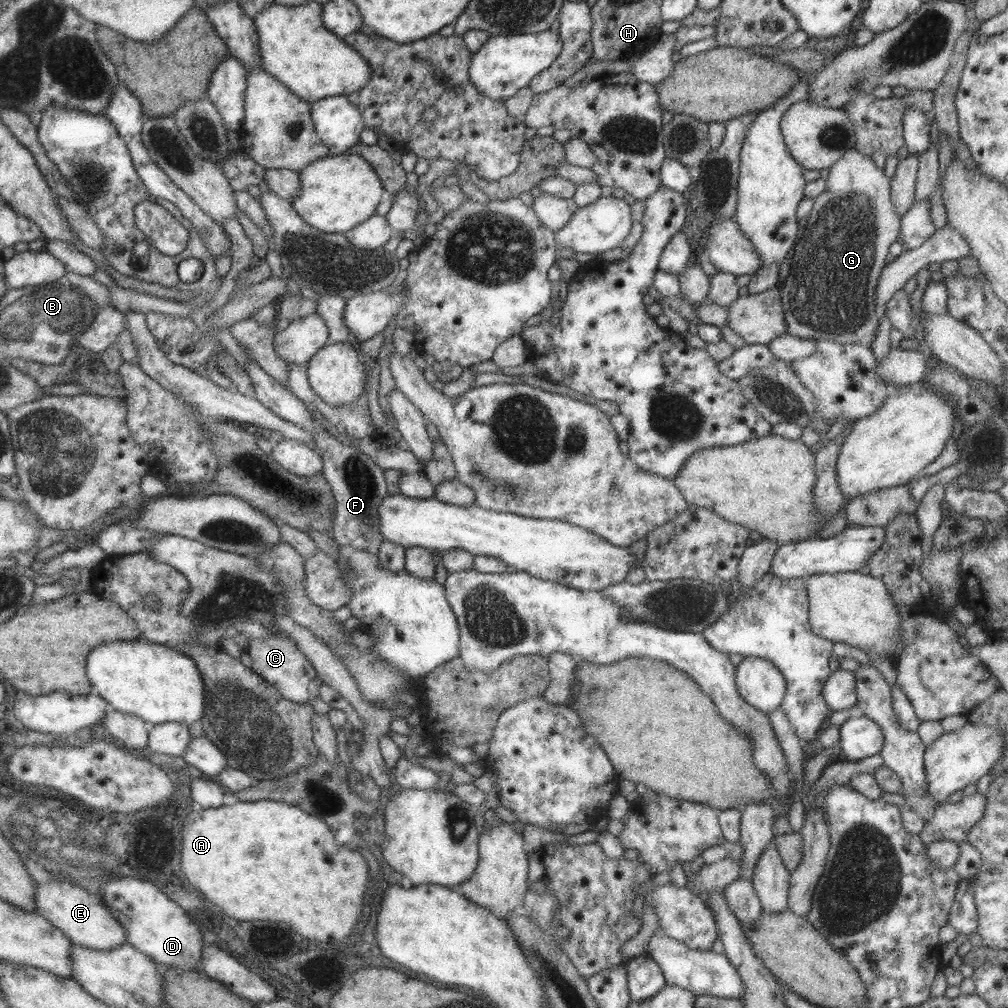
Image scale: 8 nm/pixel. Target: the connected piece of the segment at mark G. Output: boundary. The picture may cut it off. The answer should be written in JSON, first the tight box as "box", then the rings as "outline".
{"box":[780,148,900,346],"outline":[[[851,148],[847,150],[843,156],[835,160],[835,162],[828,168],[828,175],[825,181],[825,188],[814,199],[811,212],[807,215],[807,221],[802,234],[797,234],[791,248],[787,254],[791,256],[791,268],[789,268],[789,276],[785,278],[783,286],[781,286],[780,301],[782,304],[783,320],[785,321],[786,333],[791,336],[809,339],[829,339],[836,343],[857,343],[870,346],[873,340],[872,336],[876,331],[878,318],[883,315],[875,308],[875,284],[877,284],[877,277],[882,271],[882,268],[887,264],[889,257],[889,245],[892,242],[899,240],[900,236],[900,216],[895,212],[890,201],[890,179],[885,176],[882,168],[877,168],[870,156],[863,156],[857,150]]]}

